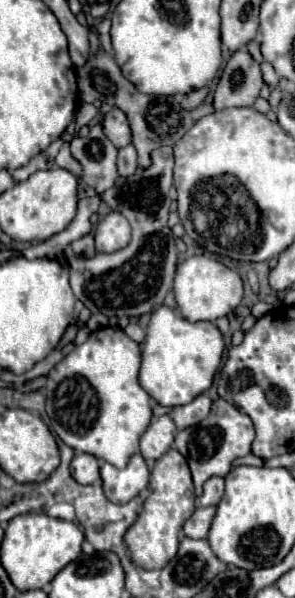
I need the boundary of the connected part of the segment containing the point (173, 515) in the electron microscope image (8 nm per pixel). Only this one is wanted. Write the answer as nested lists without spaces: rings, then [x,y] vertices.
[[[171,448],[161,456],[151,470],[151,492],[143,504],[143,512],[137,516],[137,522],[125,532],[125,544],[131,552],[131,560],[143,570],[161,570],[177,554],[179,530],[183,522],[195,510],[193,480],[187,466],[187,460]]]

